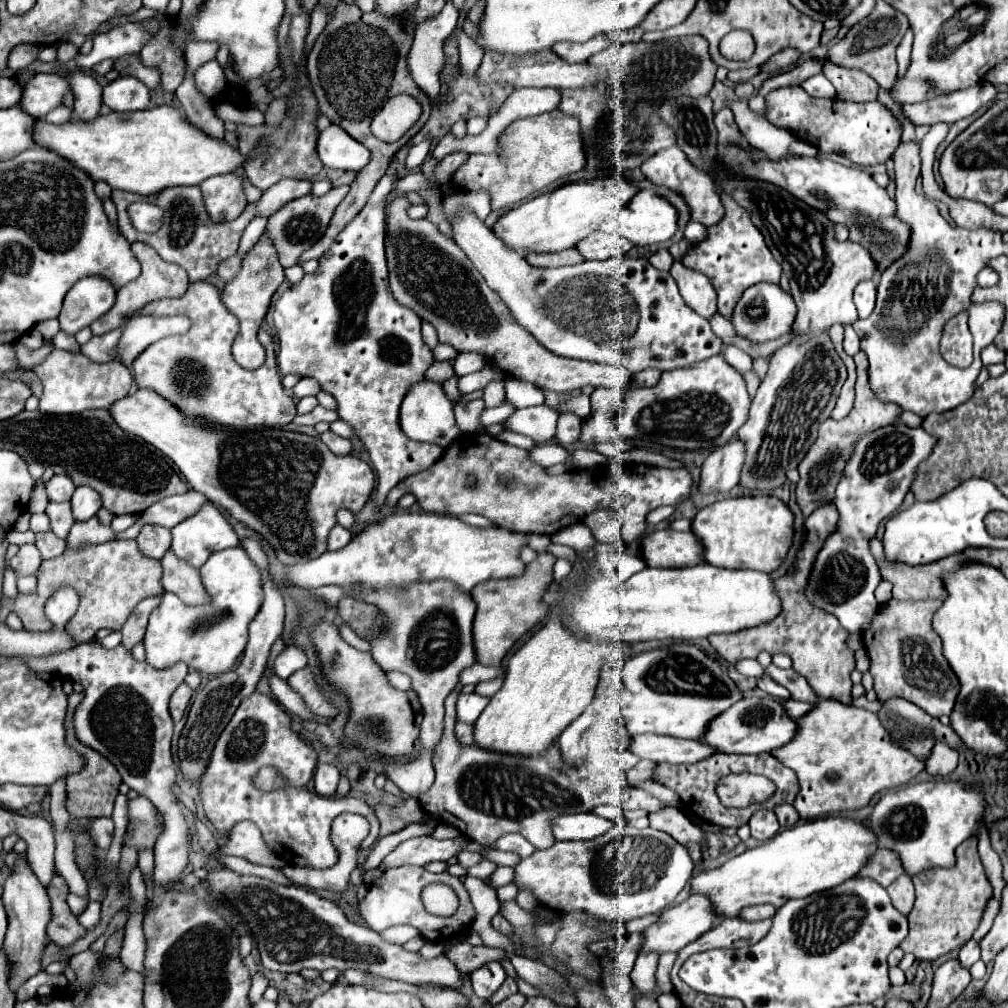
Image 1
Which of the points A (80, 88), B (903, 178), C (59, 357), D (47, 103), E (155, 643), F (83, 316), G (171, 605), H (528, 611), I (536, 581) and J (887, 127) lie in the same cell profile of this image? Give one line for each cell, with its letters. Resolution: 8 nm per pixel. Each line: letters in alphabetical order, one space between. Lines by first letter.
A
B
C
D
E G
F
H I
J

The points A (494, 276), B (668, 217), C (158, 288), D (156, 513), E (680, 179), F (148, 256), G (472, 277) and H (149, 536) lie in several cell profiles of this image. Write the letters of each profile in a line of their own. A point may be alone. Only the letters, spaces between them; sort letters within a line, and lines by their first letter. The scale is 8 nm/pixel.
A
B
C F
D
E
G
H

